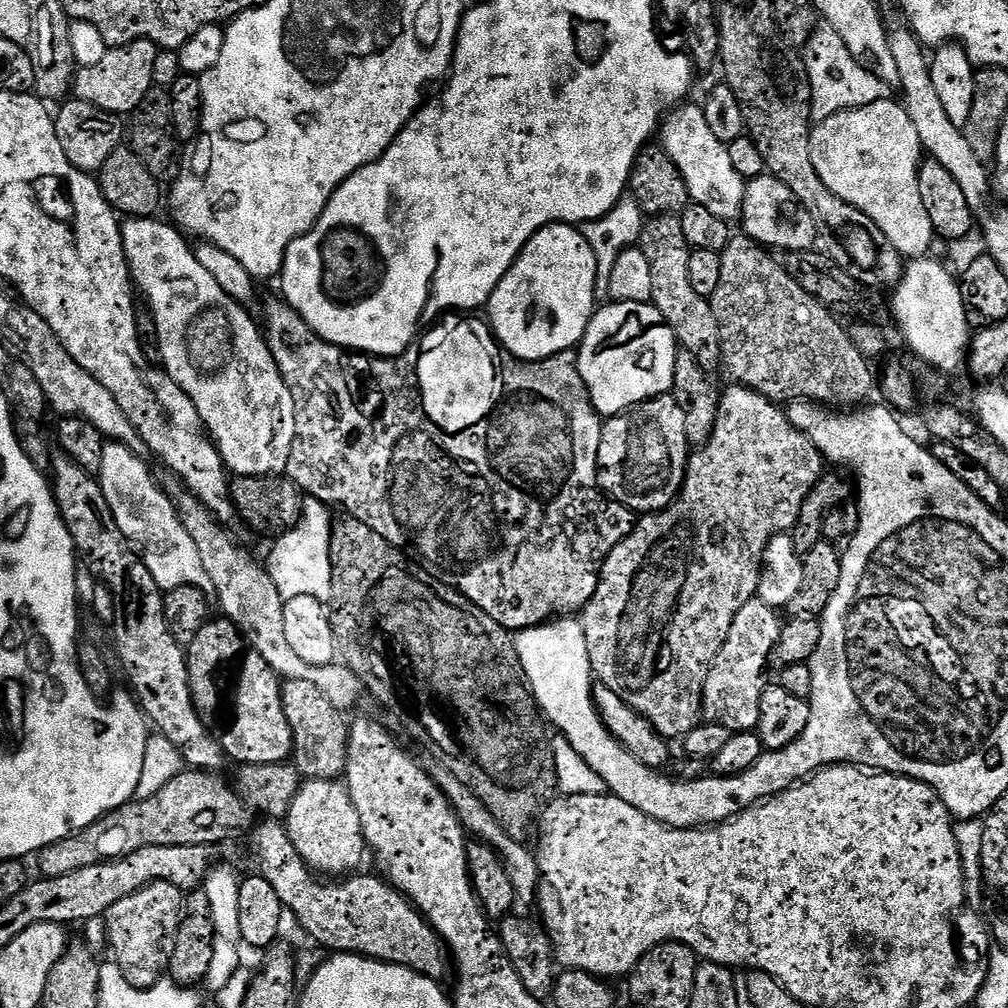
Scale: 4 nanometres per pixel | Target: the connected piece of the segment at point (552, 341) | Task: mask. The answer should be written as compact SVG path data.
M571 224L539 228L486 301L493 337L507 355L520 359L517 361L548 362L560 352L575 349L594 315L596 256L576 232Z

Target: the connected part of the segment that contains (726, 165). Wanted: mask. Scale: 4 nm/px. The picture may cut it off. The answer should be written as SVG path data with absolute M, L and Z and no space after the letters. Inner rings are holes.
M698 105L677 110L665 117L660 128L660 142L682 174L689 199L720 220L730 222L734 217L737 219L743 209L746 182L734 170L727 145L716 136L715 127L707 120L703 107Z

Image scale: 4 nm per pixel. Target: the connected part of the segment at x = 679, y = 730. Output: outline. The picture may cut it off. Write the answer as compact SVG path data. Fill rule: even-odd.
M731 387L725 390L724 397L719 397L713 432L704 444L699 445L693 451L696 453L689 458L688 468L686 460L686 467L682 472L682 483L675 493L672 503L668 507L660 509L659 512L653 513L656 520L648 520L644 515L641 515L635 521L635 526L639 528L640 532L633 528L632 531L636 536L629 533L632 540L625 537L628 544L624 544L624 548L615 545L609 550L608 555L612 557L612 560L608 559L607 556L604 558L608 568L600 564L598 571L598 575L603 578L604 584L598 581L597 588L592 595L596 600L596 604L589 600L592 612L582 612L582 622L584 622L582 623L582 629L588 643L591 673L599 683L604 684L622 702L639 715L647 718L656 733L666 740L683 737L699 723L706 671L728 635L739 608L757 595L757 584L762 575L764 551L773 536L781 531L780 519L783 518L784 512L790 518L798 516L803 500L826 472L824 457L817 454L814 442L806 440L797 428L792 427L792 423L788 421L783 407L777 406L764 396L759 396L752 388Z

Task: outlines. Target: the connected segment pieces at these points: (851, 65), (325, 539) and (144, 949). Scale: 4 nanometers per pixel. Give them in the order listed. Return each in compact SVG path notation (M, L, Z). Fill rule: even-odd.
M828 26L817 29L804 46L802 61L812 90L811 121L820 123L833 114L872 104L881 99L884 90L879 77L859 61L848 57L844 40Z
M309 495L303 499L296 526L277 540L268 556L266 569L284 601L308 595L326 604L333 594L331 542L334 522L330 520L331 509L321 500Z
M154 883L140 889L133 895L128 895L120 899L109 908L106 919L110 942L116 954L120 957L118 960L121 969L124 971L129 983L136 988L149 988L158 980L156 972L165 969L169 963L170 957L175 950L175 941L177 932L182 923L184 914L184 892L174 886L172 883Z

